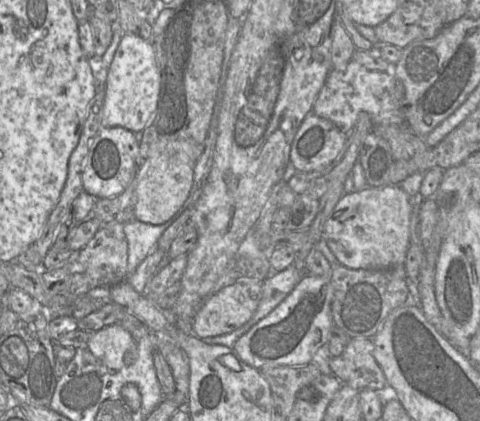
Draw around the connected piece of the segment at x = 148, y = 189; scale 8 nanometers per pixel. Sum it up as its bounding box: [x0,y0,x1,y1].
[135,139,204,225]

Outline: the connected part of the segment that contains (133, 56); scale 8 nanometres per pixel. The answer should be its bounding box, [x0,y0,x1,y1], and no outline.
[101,33,161,132]

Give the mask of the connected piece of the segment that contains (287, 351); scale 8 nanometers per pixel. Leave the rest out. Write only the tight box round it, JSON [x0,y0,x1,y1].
[233,275,334,369]

